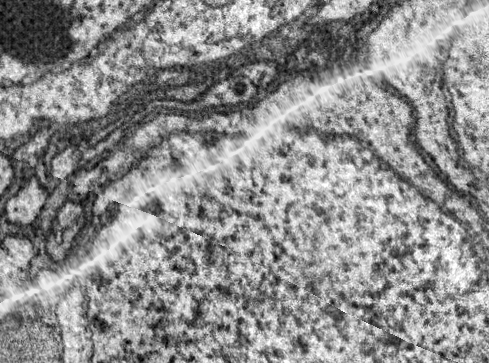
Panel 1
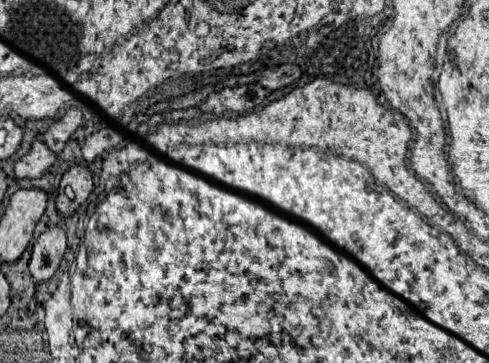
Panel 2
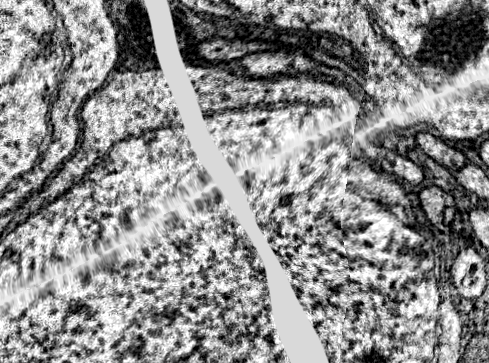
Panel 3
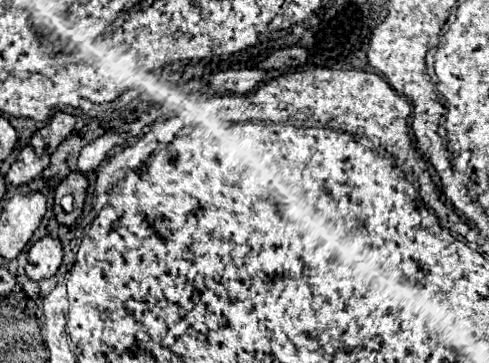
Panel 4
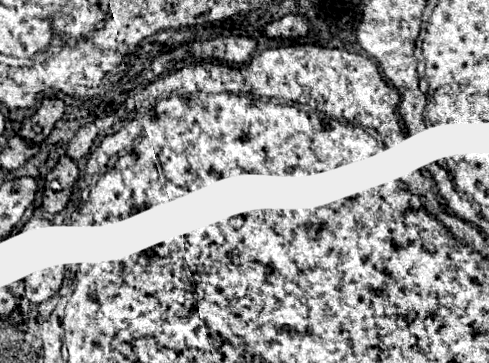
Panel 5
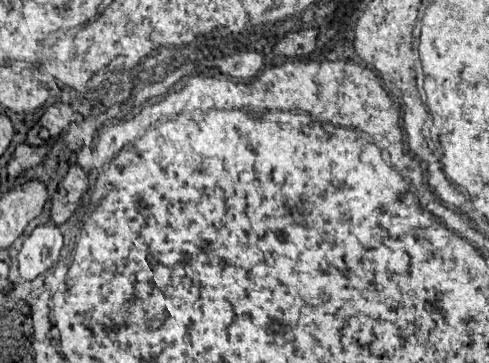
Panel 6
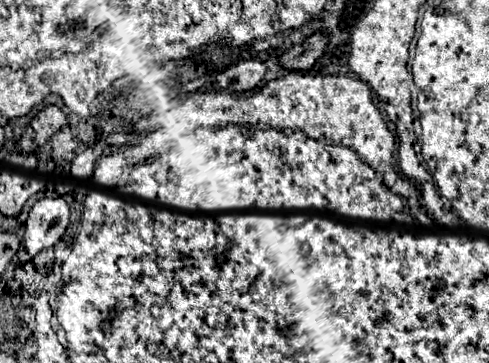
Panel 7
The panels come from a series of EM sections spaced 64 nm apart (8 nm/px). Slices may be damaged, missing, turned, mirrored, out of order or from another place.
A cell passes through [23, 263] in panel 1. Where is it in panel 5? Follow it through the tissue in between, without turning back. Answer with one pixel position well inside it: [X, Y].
[8, 204]

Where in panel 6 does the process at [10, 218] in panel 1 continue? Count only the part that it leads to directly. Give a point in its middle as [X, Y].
[24, 158]

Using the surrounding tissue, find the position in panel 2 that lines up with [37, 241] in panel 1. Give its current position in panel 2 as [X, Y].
[48, 203]

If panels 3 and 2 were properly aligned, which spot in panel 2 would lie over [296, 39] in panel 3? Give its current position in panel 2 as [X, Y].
[214, 77]

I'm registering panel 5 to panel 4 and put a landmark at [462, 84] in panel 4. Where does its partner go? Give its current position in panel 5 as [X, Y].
[453, 73]

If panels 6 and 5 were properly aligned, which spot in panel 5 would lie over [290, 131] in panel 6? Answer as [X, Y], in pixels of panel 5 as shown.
[282, 120]

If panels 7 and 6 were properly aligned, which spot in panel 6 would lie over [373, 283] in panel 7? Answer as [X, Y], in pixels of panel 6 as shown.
[367, 294]

